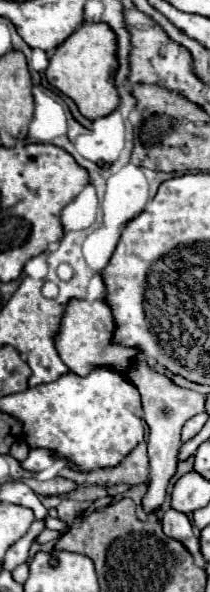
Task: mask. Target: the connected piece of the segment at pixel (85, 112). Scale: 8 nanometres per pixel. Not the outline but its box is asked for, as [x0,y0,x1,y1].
[45,23,119,121]

